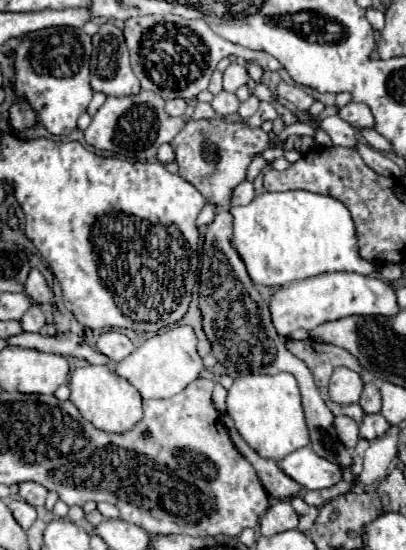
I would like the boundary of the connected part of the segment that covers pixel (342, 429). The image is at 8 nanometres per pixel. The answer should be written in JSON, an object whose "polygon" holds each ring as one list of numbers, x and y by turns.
{"polygon":[[336,416,334,428,336,428,338,438,342,440,344,446,348,446,348,448,356,446,356,442,358,442,358,424,352,418,348,418,348,416]]}

